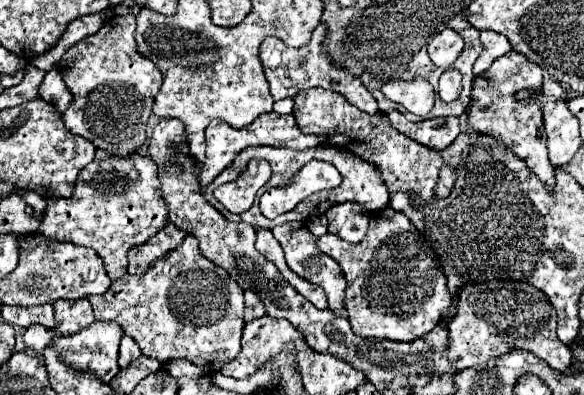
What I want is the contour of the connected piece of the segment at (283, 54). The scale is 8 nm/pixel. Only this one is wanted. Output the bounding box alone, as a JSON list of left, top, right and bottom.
[260,24,380,114]

